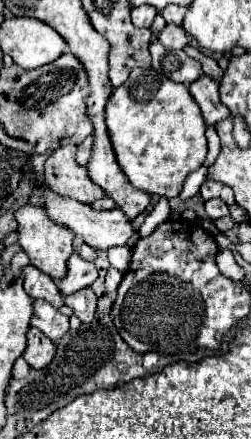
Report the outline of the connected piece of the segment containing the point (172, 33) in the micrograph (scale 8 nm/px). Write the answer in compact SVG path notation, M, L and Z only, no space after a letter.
M166 23L166 27L162 29L158 39L160 39L160 43L164 43L166 49L184 49L190 43L184 27L176 25L176 23Z

